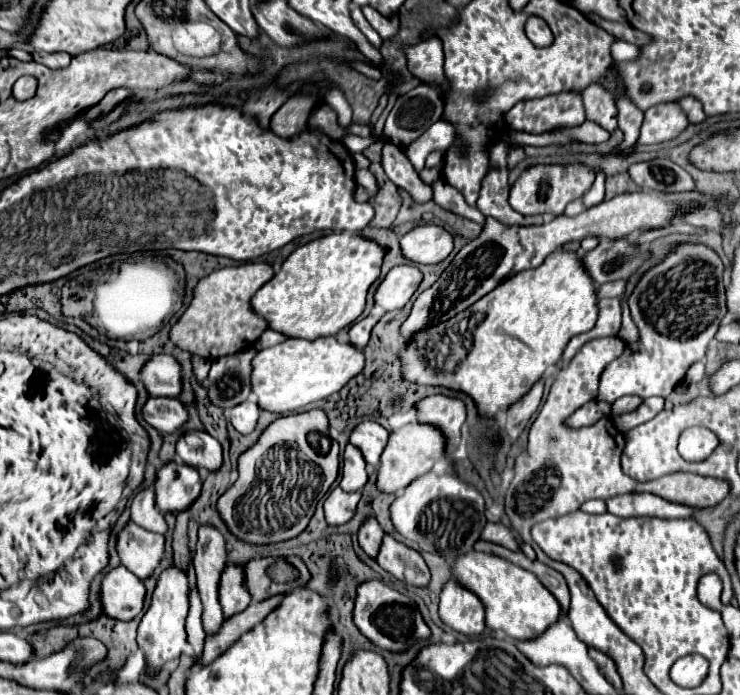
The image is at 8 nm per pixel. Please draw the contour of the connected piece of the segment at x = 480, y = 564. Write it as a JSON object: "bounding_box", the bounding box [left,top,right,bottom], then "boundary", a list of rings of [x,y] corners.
{"bounding_box":[454,553,562,643],"boundary":[[[466,553],[456,559],[454,563],[454,577],[470,589],[478,593],[486,607],[486,627],[492,631],[504,631],[516,643],[532,641],[534,637],[542,635],[550,625],[562,619],[562,607],[554,595],[534,577],[534,573],[512,565],[510,561],[488,555],[488,553]]]}

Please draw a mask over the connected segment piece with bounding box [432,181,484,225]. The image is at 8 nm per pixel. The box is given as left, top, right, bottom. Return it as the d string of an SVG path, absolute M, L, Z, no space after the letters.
M434 181L434 183L432 183L432 191L434 191L434 201L436 201L440 207L450 209L450 211L456 213L456 215L462 215L462 217L466 217L466 219L472 219L472 221L484 225L484 215L478 213L476 207L468 205L466 199L464 199L464 195L462 195L456 187L452 187L452 185L444 183L444 181Z

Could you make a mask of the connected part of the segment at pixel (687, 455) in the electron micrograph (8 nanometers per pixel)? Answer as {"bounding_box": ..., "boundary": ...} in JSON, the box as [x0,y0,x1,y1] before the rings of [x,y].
{"bounding_box":[678,429,720,461],"boundary":[[[686,429],[680,435],[678,451],[686,461],[704,461],[720,445],[718,437],[710,429]]]}

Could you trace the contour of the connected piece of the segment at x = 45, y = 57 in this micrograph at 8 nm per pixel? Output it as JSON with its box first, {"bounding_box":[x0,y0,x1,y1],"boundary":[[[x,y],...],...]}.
{"bounding_box":[40,53,70,69],"boundary":[[[40,53],[40,63],[44,63],[46,67],[52,69],[60,69],[70,65],[70,55],[66,53]]]}

